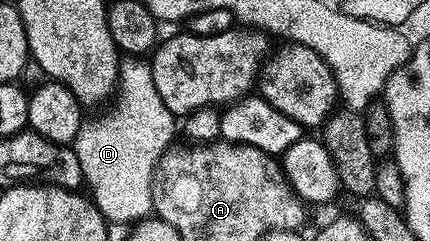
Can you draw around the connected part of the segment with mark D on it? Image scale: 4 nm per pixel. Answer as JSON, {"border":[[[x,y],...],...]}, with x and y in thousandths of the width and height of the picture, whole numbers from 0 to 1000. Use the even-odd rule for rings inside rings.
{"border":[[[298,237],[279,266],[270,477],[219,510],[198,506],[177,560],[172,622],[191,685],[202,805],[253,929],[314,934],[351,896],[353,743],[384,627],[414,560],[412,481],[386,452],[386,419],[358,357],[351,257]]]}

